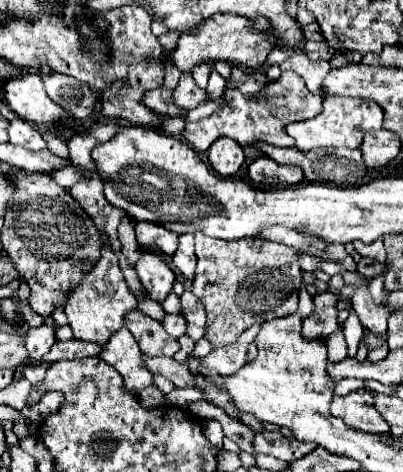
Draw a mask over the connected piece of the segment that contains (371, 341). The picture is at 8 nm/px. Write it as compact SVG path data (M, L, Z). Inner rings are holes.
M365 329L365 333L363 333L363 341L365 341L365 345L367 345L369 349L381 347L385 339L387 339L387 335L375 335L375 333L369 331L369 329Z

